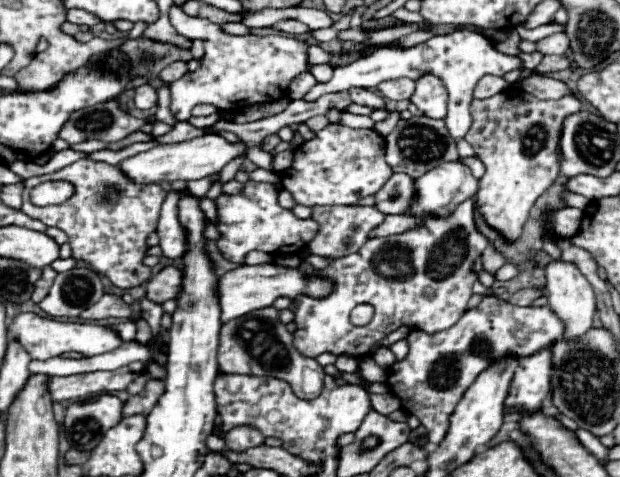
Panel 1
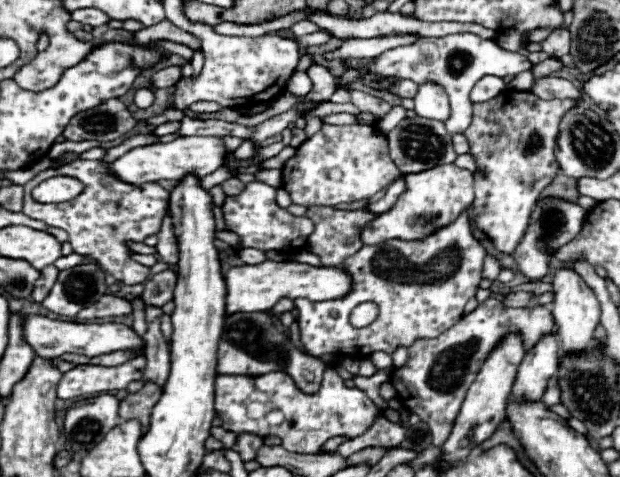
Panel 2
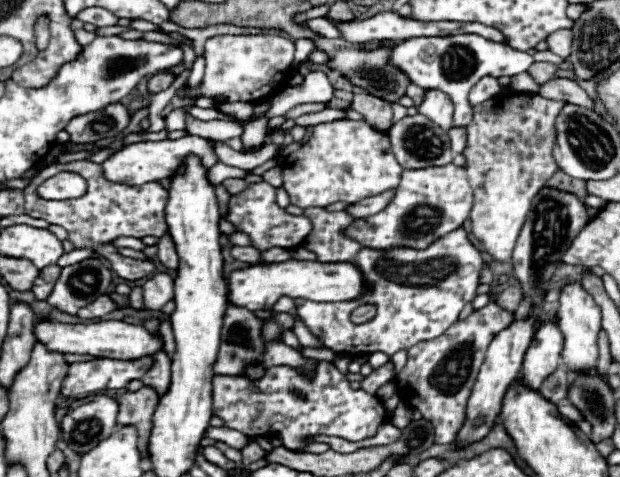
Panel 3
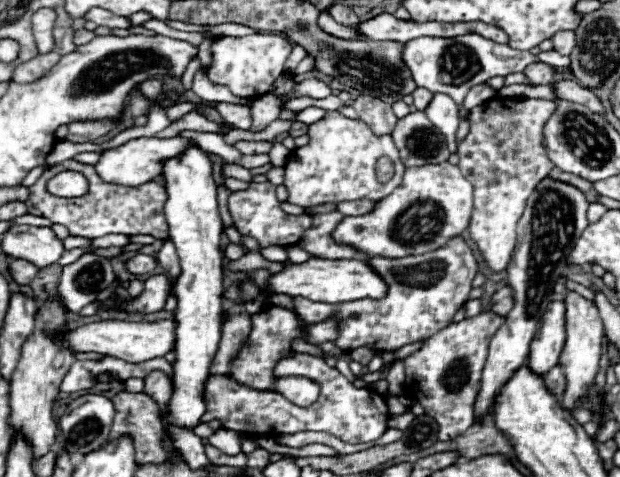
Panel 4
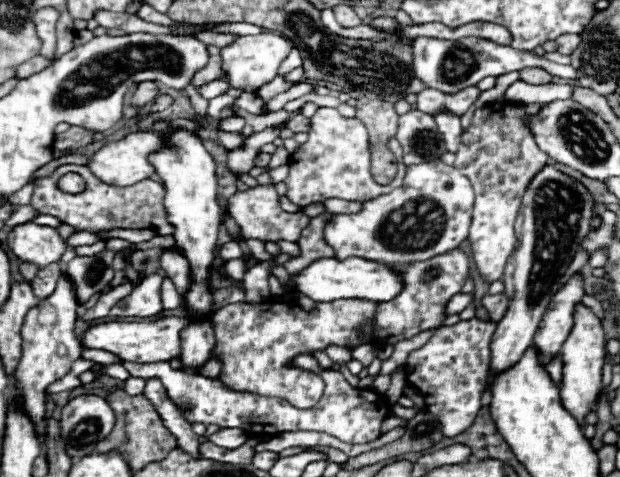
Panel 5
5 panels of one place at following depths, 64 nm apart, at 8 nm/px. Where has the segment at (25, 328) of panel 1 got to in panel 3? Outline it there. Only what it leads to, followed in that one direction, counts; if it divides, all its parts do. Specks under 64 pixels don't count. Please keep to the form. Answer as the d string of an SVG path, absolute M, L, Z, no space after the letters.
M36 320L32 328L36 342L42 342L48 352L62 352L62 354L90 354L94 358L118 358L118 360L136 360L142 356L154 354L162 340L152 338L144 326L140 324L126 324L120 320L96 322L96 324L60 324L50 320Z

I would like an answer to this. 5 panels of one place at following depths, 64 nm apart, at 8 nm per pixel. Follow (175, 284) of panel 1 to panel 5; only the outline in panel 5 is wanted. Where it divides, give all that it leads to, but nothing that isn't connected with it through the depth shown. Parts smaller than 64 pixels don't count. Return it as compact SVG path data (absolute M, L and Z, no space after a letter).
M152 274L142 280L138 288L122 298L112 310L110 316L154 316L162 312L162 282L164 276Z

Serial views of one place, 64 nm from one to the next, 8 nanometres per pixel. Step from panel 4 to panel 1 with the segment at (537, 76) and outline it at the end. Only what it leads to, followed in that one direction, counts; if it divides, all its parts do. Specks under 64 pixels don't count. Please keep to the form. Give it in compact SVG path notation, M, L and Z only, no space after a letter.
M544 56L542 62L538 64L538 72L544 74L544 72L558 72L558 70L566 70L570 68L570 60L566 56Z

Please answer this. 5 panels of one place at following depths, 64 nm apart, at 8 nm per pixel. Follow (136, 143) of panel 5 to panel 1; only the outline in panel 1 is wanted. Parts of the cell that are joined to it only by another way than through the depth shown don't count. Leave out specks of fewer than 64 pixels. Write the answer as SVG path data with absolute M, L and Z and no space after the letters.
M210 134L210 136L198 136L188 142L178 142L178 144L164 144L164 146L154 146L148 152L142 152L138 156L132 156L122 162L124 174L136 182L136 184L152 184L158 180L174 182L174 180L200 180L212 174L218 174L228 162L232 162L238 156L244 156L248 152L246 142L228 142L222 136Z

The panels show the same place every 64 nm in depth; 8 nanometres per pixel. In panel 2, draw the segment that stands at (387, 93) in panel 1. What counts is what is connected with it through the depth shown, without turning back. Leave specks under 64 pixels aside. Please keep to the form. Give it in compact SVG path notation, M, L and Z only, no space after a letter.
M398 80L394 84L394 96L398 98L414 98L418 92L418 84L410 82L410 80Z

